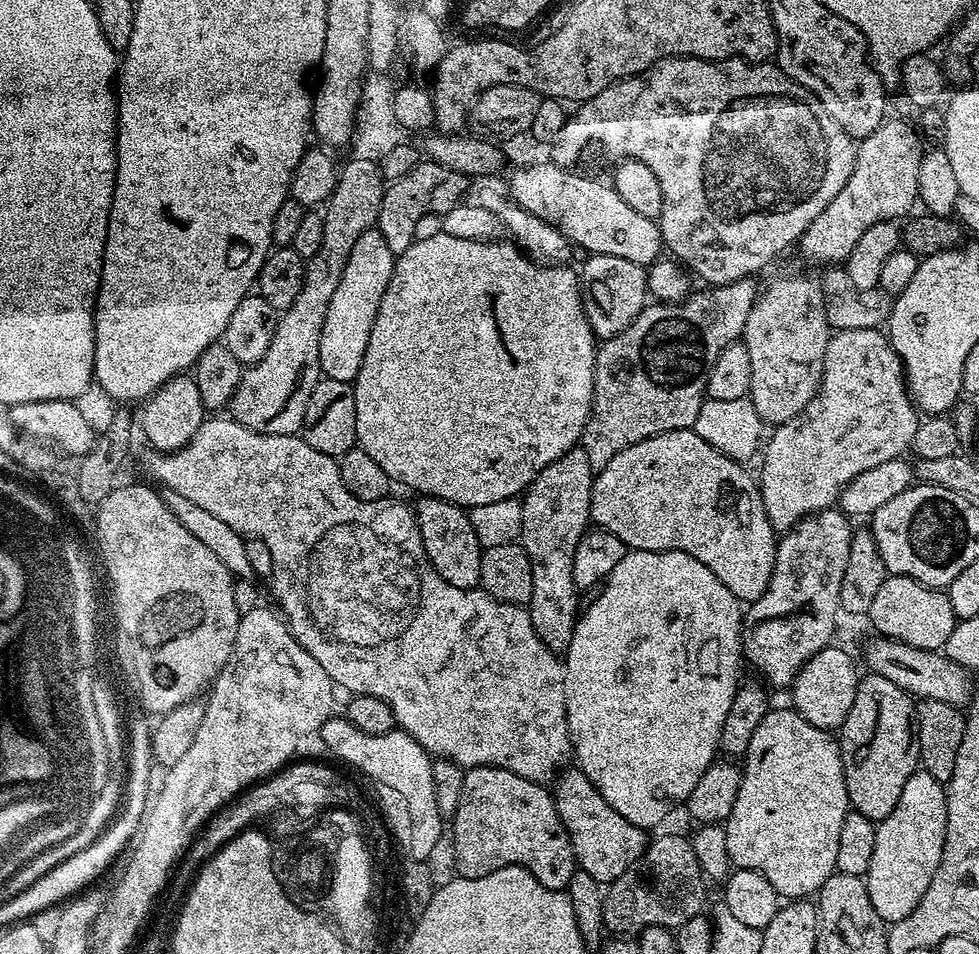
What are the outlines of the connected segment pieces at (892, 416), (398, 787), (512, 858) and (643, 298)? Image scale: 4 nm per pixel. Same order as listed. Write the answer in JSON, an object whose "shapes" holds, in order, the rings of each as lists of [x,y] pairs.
{"shapes":[[[[879,327],[842,328],[829,335],[824,379],[815,398],[797,416],[775,425],[772,437],[768,436],[763,445],[764,465],[758,471],[758,483],[766,514],[777,533],[787,532],[805,516],[833,507],[839,501],[840,491],[862,470],[882,466],[882,462],[903,457],[904,451],[911,449],[914,430],[918,430],[922,416],[908,391],[904,363],[888,343],[887,335],[876,328]]],[[[329,718],[320,729],[318,736],[324,739],[324,744],[340,760],[345,760],[352,768],[357,768],[364,776],[369,776],[376,784],[381,784],[384,788],[389,788],[392,792],[400,795],[400,800],[404,803],[404,808],[408,811],[408,820],[412,825],[408,828],[408,856],[413,860],[427,861],[430,850],[434,847],[445,831],[445,821],[439,814],[438,805],[434,796],[434,780],[431,777],[431,766],[433,757],[428,755],[428,751],[419,744],[413,736],[407,736],[406,733],[399,730],[393,730],[386,734],[362,734],[358,726],[354,726],[346,718]]],[[[478,766],[465,771],[461,801],[458,802],[456,815],[450,820],[450,835],[454,842],[456,875],[466,880],[482,878],[486,874],[494,874],[494,870],[517,864],[534,874],[534,878],[538,878],[542,886],[564,890],[578,868],[576,855],[566,834],[566,826],[562,826],[562,818],[558,818],[553,793],[545,785],[536,784],[510,770]]],[[[613,256],[587,257],[584,269],[579,269],[580,291],[584,298],[584,313],[592,327],[592,335],[601,341],[617,336],[649,303],[648,273],[645,265]]]]}

